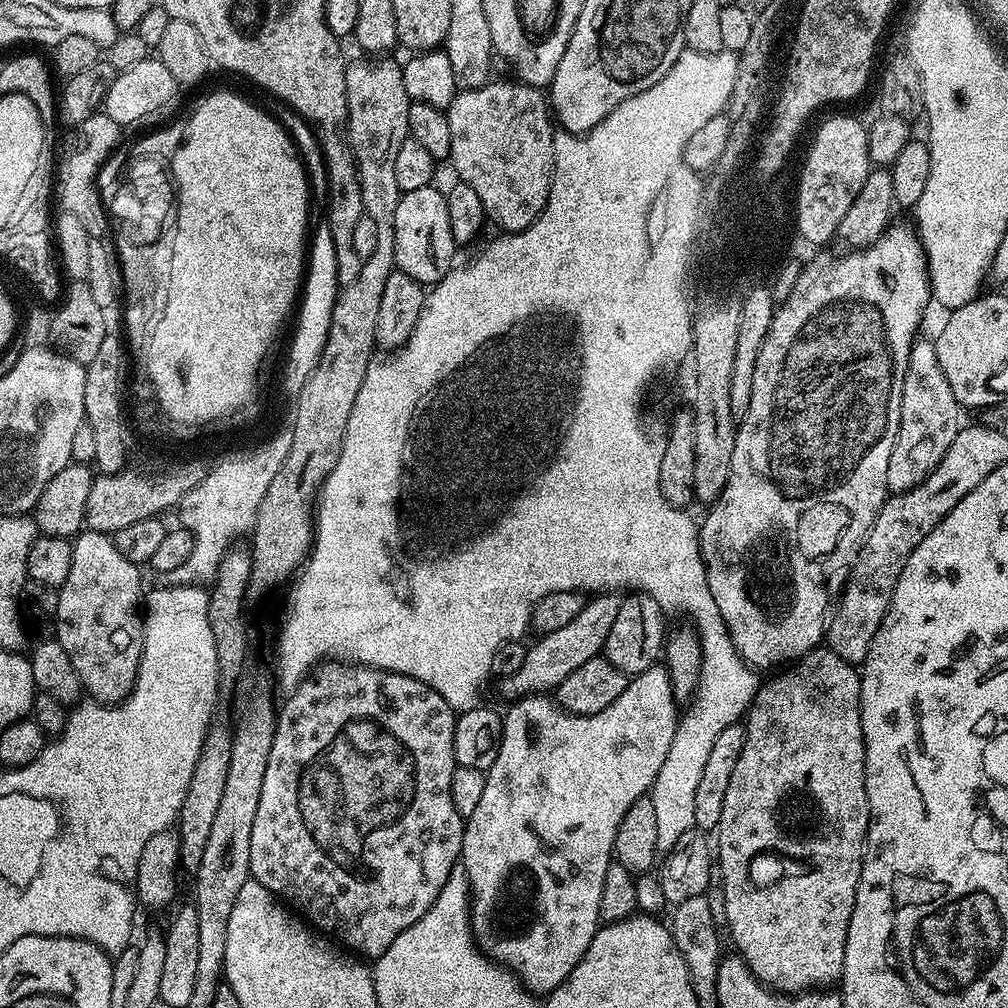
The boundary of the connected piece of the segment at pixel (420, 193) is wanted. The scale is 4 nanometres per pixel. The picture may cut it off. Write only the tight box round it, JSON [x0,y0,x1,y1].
[394,186,458,286]

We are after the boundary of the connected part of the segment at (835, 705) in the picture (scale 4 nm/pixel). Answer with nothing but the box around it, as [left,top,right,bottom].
[718,646,868,994]

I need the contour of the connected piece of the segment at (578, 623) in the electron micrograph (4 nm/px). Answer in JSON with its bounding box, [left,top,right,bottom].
[499,590,624,698]

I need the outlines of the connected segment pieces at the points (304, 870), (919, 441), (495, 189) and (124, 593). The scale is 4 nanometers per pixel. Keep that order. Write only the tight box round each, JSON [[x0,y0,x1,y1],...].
[[250,666,466,958],[886,339,962,494],[446,82,556,233],[54,530,146,704]]

